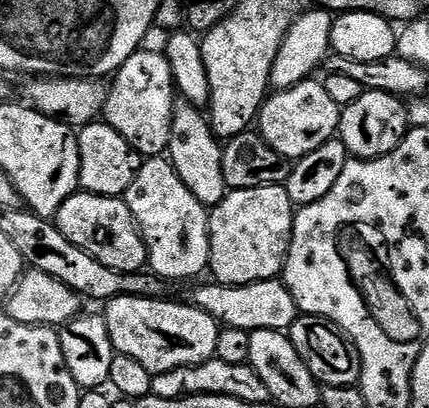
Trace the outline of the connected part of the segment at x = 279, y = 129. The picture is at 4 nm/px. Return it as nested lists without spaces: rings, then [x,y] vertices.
[[[308,81],[293,85],[293,89],[268,94],[259,110],[257,130],[281,157],[294,161],[313,153],[313,149],[321,149],[325,141],[338,136],[340,114],[341,108],[329,97],[322,82]]]

